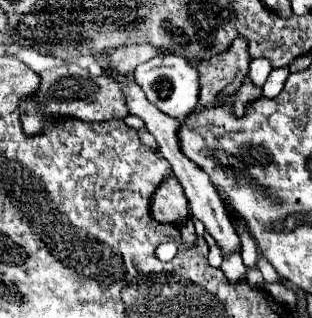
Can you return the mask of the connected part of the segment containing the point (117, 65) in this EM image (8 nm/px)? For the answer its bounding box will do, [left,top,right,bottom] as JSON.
[110,44,160,74]

